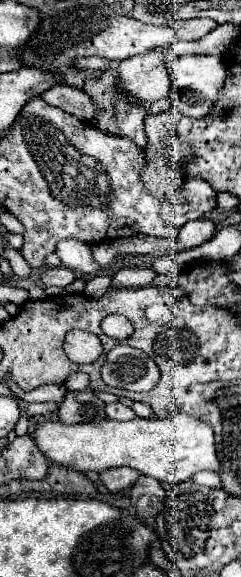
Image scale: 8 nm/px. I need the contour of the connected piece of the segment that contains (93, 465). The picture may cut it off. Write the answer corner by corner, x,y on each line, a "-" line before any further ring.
175,414
169,418
133,418
129,422
117,422
105,418
101,422
87,424
63,424
61,420
45,420
33,432
33,440
39,452
51,462
79,472
97,472
109,468
129,466
145,476
153,476
159,482
179,484
191,478
199,470
217,472
219,462
215,454
213,428
189,414

